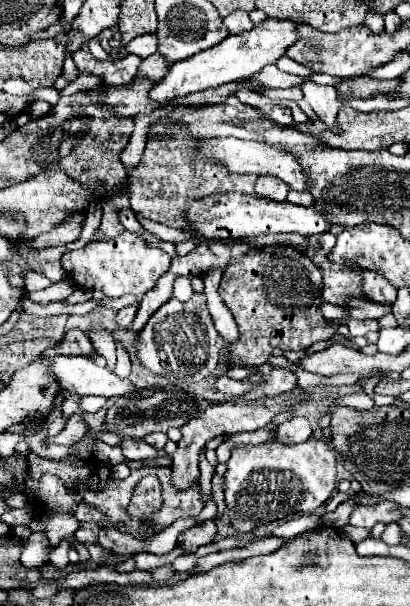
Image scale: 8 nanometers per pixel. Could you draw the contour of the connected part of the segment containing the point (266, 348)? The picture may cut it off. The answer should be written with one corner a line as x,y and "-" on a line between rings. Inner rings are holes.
268,247
234,259
224,271
218,289
240,329
238,343
228,345
230,367
236,367
232,363
234,359
240,359
248,367
260,367
270,359
274,349
300,351
316,341
332,337
336,329
322,321
320,289
322,271
318,271
318,267
298,249

